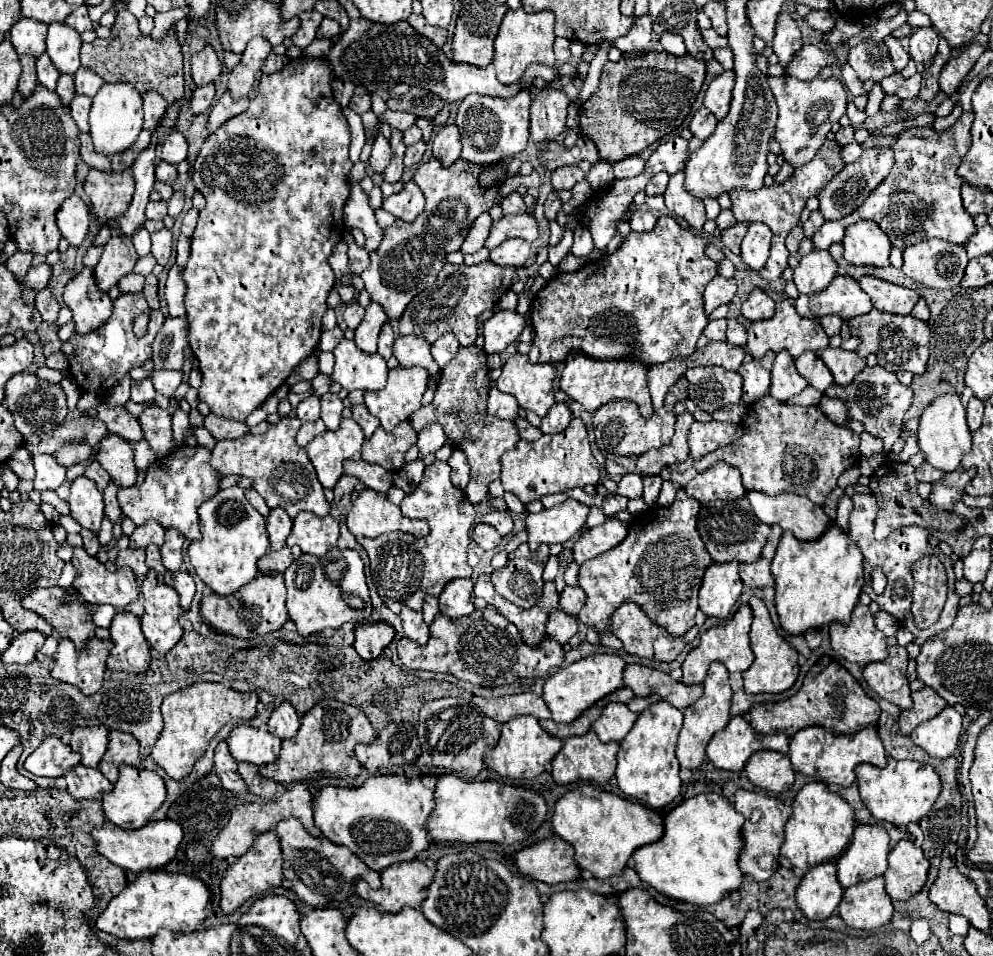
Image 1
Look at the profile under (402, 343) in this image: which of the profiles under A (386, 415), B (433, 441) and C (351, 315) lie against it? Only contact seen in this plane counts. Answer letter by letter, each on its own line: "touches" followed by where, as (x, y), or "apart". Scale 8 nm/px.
A: touches (417, 366)
B: apart
C: apart

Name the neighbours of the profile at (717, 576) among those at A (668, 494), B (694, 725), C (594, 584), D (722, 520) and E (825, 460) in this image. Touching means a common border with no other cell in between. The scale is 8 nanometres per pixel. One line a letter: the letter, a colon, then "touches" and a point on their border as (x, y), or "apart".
A: apart
B: apart
C: touches (700, 584)
D: touches (726, 562)
E: apart

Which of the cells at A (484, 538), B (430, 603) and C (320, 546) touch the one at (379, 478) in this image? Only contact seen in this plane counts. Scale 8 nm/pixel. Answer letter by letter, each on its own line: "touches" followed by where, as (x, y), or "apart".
A: apart
B: apart
C: apart

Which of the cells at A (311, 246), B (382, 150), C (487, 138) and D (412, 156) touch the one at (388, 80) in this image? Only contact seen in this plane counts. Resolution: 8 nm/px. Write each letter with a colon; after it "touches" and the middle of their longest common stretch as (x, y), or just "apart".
A: touches (331, 66)
B: apart
C: touches (489, 95)
D: apart

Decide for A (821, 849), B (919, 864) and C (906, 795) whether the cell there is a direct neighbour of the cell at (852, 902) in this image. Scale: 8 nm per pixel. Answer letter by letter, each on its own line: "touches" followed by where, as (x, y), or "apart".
A: apart
B: touches (886, 890)
C: apart

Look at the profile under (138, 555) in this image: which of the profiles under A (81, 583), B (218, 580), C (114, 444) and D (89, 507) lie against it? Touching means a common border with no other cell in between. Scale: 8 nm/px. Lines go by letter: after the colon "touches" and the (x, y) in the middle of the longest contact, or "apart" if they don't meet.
A: touches (121, 567)
B: apart
C: apart
D: apart

